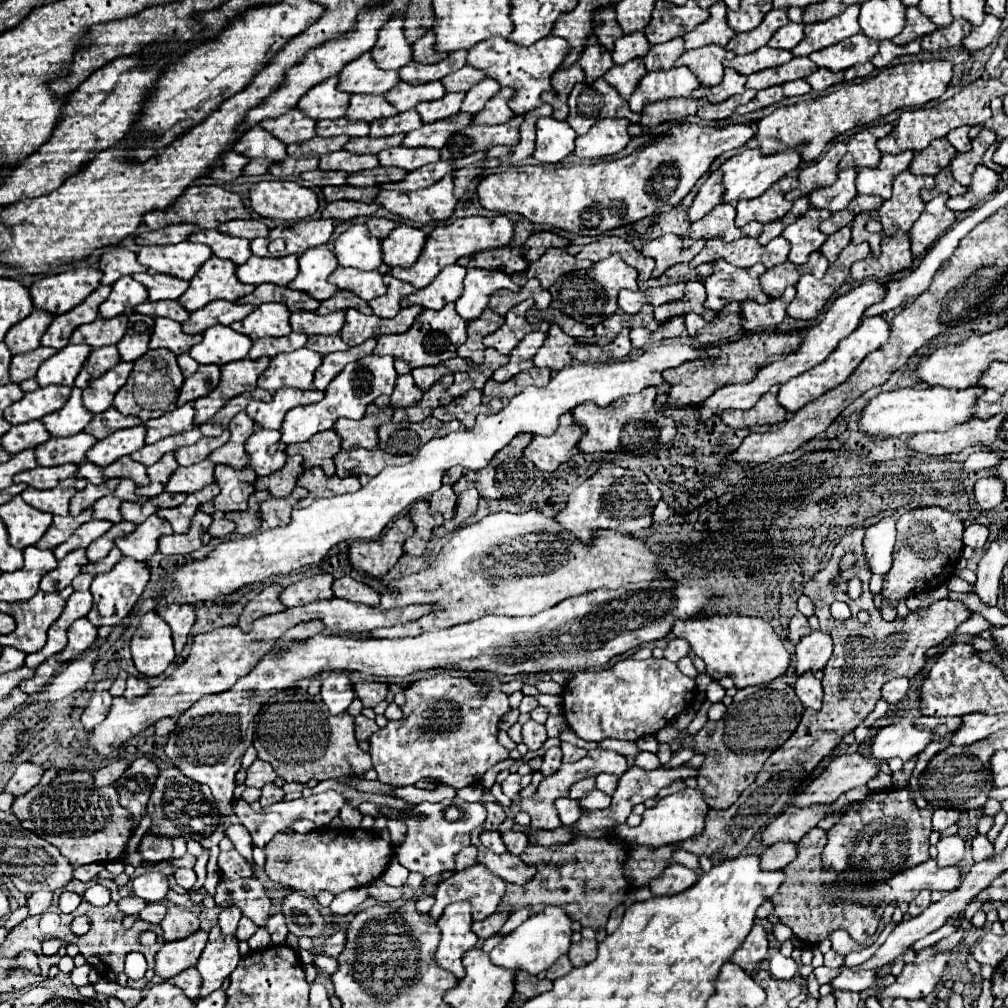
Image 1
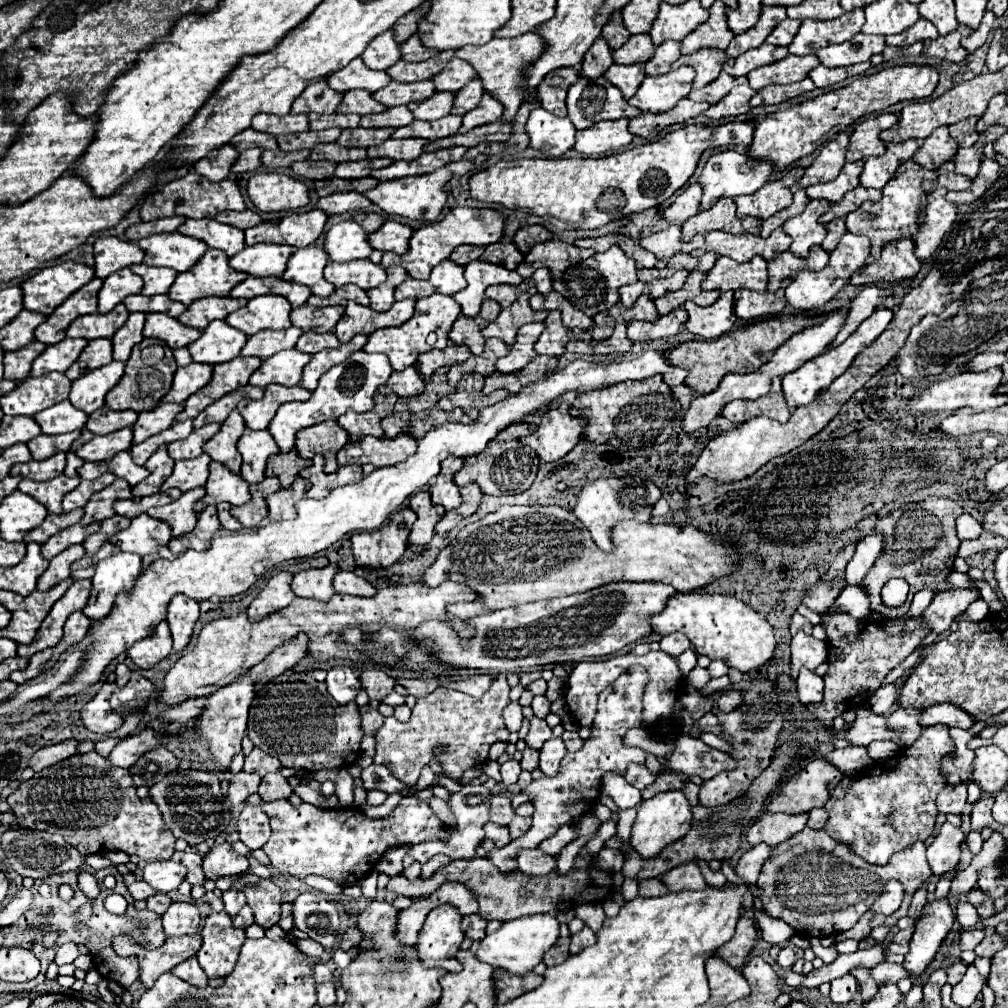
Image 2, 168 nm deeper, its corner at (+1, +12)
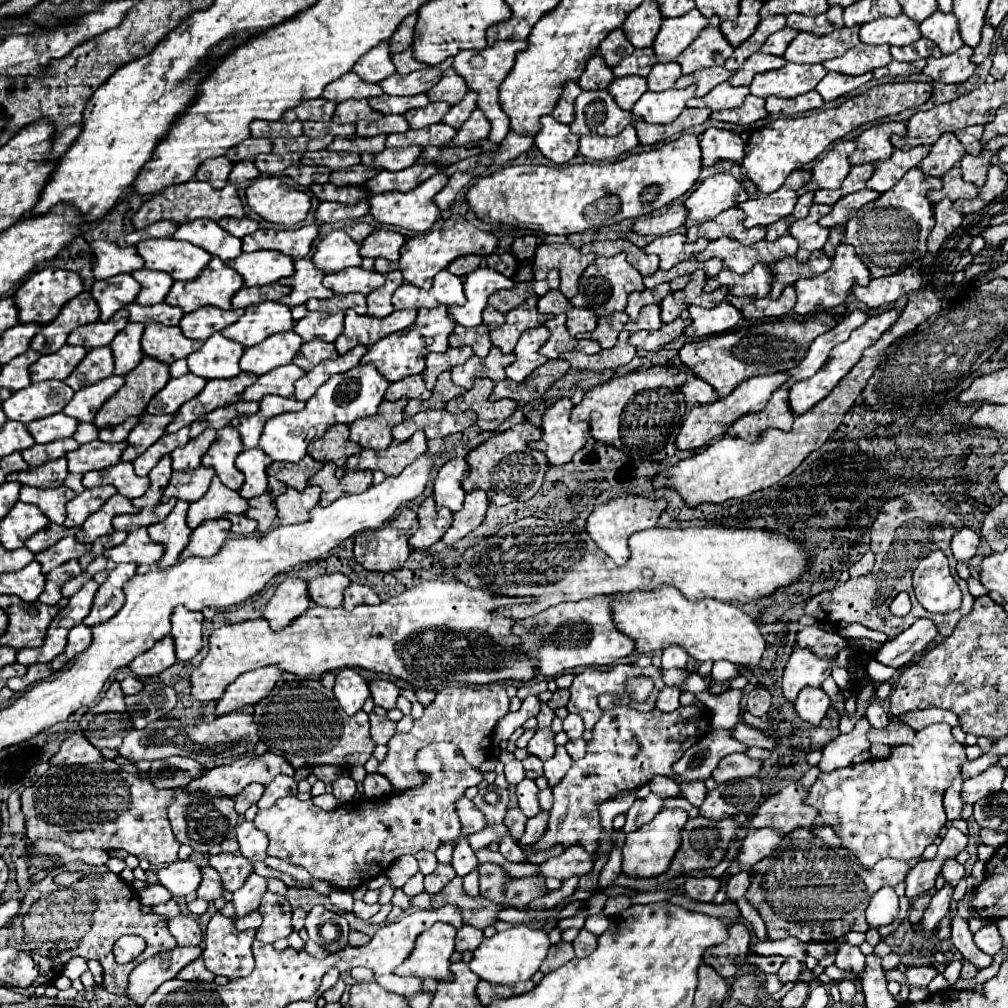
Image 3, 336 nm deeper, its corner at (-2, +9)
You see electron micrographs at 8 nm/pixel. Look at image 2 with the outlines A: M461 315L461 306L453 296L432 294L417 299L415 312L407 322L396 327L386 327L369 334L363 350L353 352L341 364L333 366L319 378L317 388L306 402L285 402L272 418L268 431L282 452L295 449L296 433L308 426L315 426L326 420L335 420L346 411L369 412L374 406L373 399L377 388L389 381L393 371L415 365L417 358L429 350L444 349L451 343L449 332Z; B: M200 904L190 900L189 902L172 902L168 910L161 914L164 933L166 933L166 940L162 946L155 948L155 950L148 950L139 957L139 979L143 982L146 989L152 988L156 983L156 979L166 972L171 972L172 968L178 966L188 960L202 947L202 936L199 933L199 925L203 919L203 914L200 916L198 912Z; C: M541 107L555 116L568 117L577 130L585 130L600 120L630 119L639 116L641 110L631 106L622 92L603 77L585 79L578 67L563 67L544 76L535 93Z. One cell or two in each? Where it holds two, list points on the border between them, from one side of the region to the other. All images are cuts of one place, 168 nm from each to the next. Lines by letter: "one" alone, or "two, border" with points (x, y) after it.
A: two, border (363, 350), (382, 352), (393, 370)
B: two, border (198, 933), (182, 935), (166, 937)
C: two, border (580, 75), (566, 90), (565, 105), (567, 116)

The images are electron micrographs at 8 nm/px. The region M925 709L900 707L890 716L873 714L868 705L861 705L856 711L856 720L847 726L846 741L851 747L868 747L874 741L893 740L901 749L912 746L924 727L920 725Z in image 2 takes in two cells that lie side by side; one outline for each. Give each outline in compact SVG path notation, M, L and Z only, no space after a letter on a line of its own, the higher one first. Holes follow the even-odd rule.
M868 705L856 710L856 720L847 726L846 741L851 747L868 747L874 741L890 741L900 736L899 730L887 726L887 717L873 714Z
M900 707L887 717L888 728L900 731L900 736L893 739L893 741L901 749L909 748L920 738L924 730L924 727L920 725L920 717L922 717L924 710L923 707Z

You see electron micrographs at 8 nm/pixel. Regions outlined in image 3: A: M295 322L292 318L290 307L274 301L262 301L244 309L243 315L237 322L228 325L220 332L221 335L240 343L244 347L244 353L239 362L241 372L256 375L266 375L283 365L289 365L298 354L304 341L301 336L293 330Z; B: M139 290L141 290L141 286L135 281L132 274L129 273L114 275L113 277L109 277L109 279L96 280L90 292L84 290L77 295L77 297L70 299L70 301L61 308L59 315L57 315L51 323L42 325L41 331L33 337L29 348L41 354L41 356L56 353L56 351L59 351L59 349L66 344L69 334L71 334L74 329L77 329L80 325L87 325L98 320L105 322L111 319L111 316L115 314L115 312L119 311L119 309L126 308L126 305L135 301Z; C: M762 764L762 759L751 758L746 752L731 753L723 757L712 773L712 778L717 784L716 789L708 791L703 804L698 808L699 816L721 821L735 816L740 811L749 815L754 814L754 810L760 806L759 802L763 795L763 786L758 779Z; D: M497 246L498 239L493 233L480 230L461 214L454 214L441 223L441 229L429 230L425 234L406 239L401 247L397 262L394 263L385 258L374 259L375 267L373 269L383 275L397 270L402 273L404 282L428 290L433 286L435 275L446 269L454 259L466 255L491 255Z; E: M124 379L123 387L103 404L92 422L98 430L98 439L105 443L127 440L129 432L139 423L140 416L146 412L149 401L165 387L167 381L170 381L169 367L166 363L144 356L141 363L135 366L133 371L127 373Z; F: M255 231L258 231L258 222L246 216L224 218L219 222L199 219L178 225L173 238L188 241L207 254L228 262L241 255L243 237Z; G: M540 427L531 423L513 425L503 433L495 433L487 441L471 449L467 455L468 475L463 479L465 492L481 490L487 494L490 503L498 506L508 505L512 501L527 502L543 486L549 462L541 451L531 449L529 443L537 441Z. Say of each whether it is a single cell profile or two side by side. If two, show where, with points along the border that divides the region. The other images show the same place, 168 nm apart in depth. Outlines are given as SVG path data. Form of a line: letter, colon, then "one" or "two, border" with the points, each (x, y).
A: two, border (292, 330), (271, 334), (261, 342), (244, 348)
B: two, border (90, 291), (98, 306), (98, 319)
C: two, border (757, 777), (731, 779), (717, 785)
D: one
E: two, border (139, 418), (137, 416), (130, 416), (117, 424), (97, 429)
F: two, border (218, 222), (224, 230), (241, 240)
G: one

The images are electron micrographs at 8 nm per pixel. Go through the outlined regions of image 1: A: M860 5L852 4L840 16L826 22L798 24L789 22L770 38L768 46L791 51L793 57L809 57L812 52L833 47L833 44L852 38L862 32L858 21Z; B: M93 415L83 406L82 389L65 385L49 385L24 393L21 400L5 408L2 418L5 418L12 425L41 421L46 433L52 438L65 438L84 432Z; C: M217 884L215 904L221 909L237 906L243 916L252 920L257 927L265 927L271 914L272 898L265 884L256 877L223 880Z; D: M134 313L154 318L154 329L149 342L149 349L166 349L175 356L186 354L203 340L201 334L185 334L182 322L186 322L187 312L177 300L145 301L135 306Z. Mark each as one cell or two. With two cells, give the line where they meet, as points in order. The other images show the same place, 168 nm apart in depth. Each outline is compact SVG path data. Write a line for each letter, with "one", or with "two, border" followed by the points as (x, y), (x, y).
A: two, border (804, 25), (803, 37), (792, 51)
B: two, border (72, 387), (66, 402), (39, 420)
C: one
D: two, border (154, 318), (157, 316), (169, 317), (181, 323)

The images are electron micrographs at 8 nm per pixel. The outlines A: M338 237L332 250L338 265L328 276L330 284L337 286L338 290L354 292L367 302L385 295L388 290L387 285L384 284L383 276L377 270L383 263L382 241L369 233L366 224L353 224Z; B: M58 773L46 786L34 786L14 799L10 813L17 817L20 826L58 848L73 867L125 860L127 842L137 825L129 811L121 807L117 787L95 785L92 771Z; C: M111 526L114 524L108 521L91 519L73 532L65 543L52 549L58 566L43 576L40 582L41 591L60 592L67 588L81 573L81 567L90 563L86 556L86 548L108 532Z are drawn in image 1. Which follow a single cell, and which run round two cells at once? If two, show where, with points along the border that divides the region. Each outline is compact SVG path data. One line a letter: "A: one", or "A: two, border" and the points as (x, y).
A: two, border (338, 265), (357, 268), (376, 270)
B: one
C: two, border (85, 549), (73, 549), (58, 561)

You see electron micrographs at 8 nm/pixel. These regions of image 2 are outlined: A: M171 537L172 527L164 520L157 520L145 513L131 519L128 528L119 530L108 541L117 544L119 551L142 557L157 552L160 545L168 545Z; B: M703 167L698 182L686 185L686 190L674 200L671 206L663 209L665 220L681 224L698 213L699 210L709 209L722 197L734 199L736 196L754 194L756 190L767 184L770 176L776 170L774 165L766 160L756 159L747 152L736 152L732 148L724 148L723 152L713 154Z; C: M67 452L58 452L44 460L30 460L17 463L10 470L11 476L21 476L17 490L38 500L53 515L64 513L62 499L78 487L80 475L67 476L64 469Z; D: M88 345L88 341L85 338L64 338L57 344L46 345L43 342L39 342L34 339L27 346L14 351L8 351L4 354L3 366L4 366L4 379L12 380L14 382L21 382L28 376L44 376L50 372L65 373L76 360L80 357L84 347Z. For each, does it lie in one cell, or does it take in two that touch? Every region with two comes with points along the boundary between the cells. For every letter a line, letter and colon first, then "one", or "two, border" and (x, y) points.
A: one
B: two, border (698, 180), (702, 189), (698, 206), (700, 209)
C: two, border (63, 473), (45, 480), (22, 477)
D: two, border (47, 345), (33, 360), (30, 367), (31, 374)

